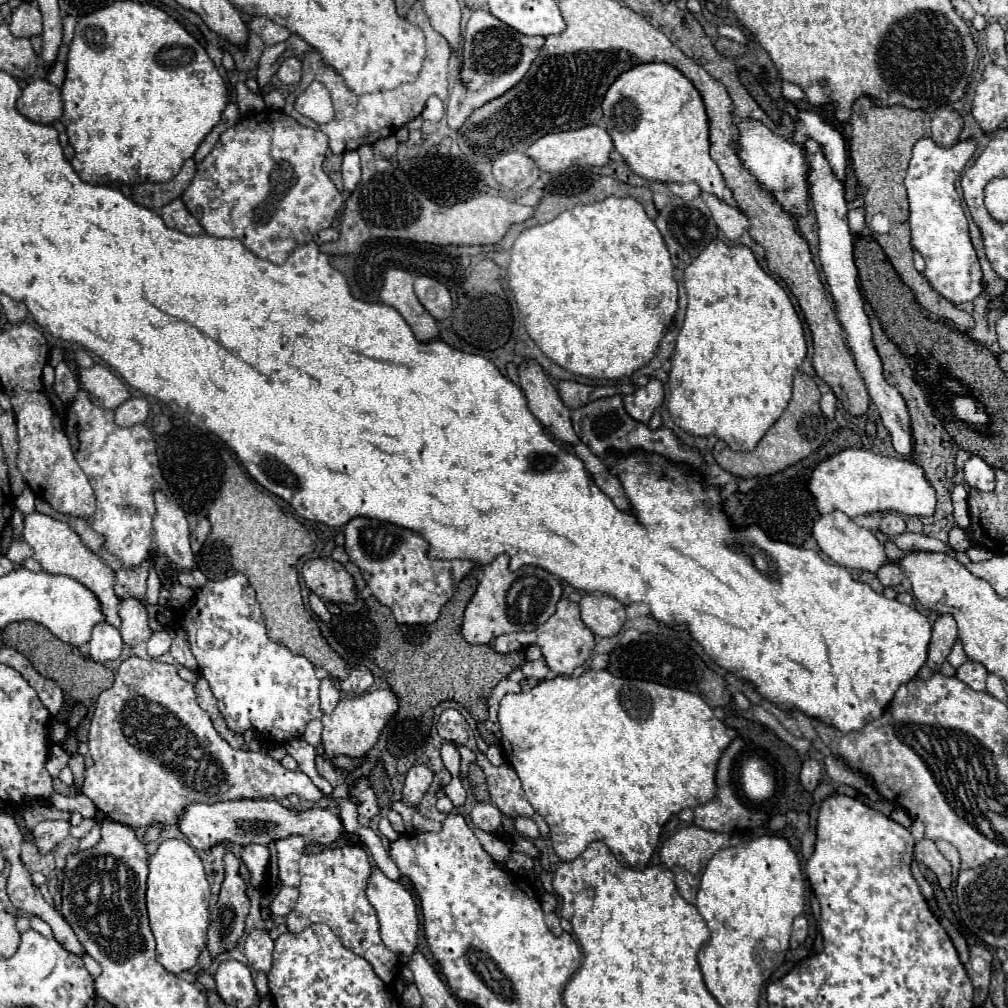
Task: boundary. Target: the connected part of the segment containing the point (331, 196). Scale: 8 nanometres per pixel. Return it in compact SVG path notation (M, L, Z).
M261 112L239 120L227 128L211 154L201 160L191 186L183 192L187 210L201 222L209 236L237 238L253 254L273 264L283 264L297 244L307 244L313 234L331 226L343 198L331 178L323 172L321 164L327 152L327 136L321 130L305 128L283 112Z

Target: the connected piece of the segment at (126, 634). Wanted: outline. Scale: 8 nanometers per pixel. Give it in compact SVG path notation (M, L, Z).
M135 598L121 600L119 616L121 616L119 632L123 642L141 642L141 634L151 634L151 628L147 624L147 610L139 600Z

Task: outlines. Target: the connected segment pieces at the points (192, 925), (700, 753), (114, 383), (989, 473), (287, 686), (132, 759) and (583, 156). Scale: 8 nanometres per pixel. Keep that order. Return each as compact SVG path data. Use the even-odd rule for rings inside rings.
M165 840L149 858L147 876L147 914L151 932L157 940L157 960L167 972L179 974L197 964L207 942L211 890L205 868L197 852L185 840Z
M589 670L583 676L577 678L551 678L543 680L537 686L533 686L529 692L519 692L519 694L505 694L499 706L499 724L501 724L501 750L505 760L515 768L515 772L521 778L525 796L529 804L545 818L549 824L549 836L553 842L553 848L557 856L565 862L577 858L591 842L601 840L609 846L609 850L615 856L621 856L625 864L629 866L645 866L651 859L655 848L659 845L659 834L661 834L661 824L669 820L669 816L681 812L683 808L695 808L699 804L705 804L715 796L715 768L717 760L723 754L723 750L731 744L731 740L737 736L733 728L727 728L721 720L715 718L713 710L699 698L697 694L679 690L679 688L669 688L663 684L647 682L647 680L629 680L629 678L617 678L609 674L607 670L595 672Z
M95 364L93 368L79 370L81 388L91 394L91 400L103 408L115 410L129 398L129 390L125 384L105 366Z
M971 456L965 462L963 474L971 488L977 488L981 492L991 492L995 488L995 470L985 464L985 460L981 460L979 456Z
M243 574L199 588L193 606L187 614L179 612L177 622L187 630L199 670L207 678L219 700L219 710L233 732L243 734L253 728L271 740L271 744L287 744L303 736L309 720L323 716L319 710L319 678L315 676L315 666L267 636L255 590Z
M137 656L121 662L113 686L103 690L97 698L87 746L93 766L85 772L81 794L91 798L101 814L131 828L149 826L153 822L173 826L183 816L185 806L193 802L213 804L239 798L287 798L291 794L311 802L327 798L305 772L285 770L269 754L231 748L213 728L209 714L199 708L193 684L179 678L177 668L165 662L141 660Z
M585 126L585 128L577 128L577 130L569 130L569 132L553 132L553 134L545 134L541 136L541 140L533 142L525 154L529 158L535 160L535 164L543 170L543 172L559 172L565 170L567 166L605 166L609 162L609 154L613 150L613 142L611 136L607 134L605 128L601 126Z

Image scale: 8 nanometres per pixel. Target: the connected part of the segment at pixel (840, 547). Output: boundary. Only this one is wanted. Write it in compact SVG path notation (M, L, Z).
M829 512L823 514L815 526L813 526L813 536L819 544L819 548L839 566L845 568L859 568L859 570L871 570L877 572L881 566L889 564L889 558L885 556L885 546L875 538L875 534L867 528L857 526L849 516L843 512Z

